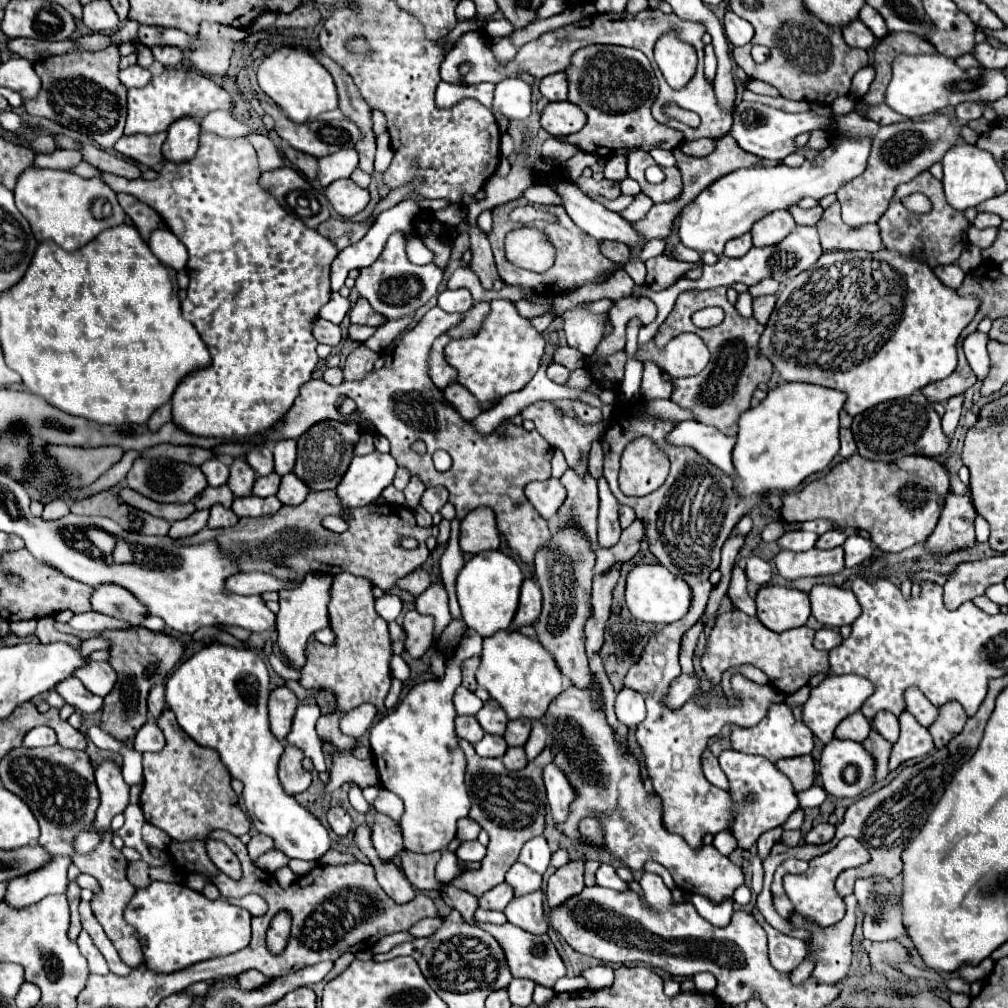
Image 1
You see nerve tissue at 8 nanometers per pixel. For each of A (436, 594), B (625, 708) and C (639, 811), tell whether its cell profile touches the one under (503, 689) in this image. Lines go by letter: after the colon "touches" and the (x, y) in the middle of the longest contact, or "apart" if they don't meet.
A: apart
B: apart
C: touches (550, 703)

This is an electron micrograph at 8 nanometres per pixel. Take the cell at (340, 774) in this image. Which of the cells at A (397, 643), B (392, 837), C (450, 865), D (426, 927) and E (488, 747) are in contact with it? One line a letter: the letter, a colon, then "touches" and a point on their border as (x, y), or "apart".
A: apart
B: apart
C: touches (377, 768)
D: apart
E: apart

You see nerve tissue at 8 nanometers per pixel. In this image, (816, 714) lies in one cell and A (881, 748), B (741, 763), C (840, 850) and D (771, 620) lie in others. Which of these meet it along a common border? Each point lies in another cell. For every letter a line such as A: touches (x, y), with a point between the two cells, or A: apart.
A: apart
B: apart
C: apart
D: apart

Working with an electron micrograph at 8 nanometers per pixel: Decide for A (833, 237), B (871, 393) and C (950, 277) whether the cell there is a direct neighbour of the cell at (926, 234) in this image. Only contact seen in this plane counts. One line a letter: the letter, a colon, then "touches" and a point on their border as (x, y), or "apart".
A: touches (879, 235)
B: touches (909, 256)
C: touches (944, 264)

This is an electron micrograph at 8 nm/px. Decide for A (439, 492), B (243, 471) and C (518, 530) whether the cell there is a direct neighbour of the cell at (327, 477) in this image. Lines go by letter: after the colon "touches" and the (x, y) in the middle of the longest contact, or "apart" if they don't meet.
A: apart
B: apart
C: touches (328, 419)

